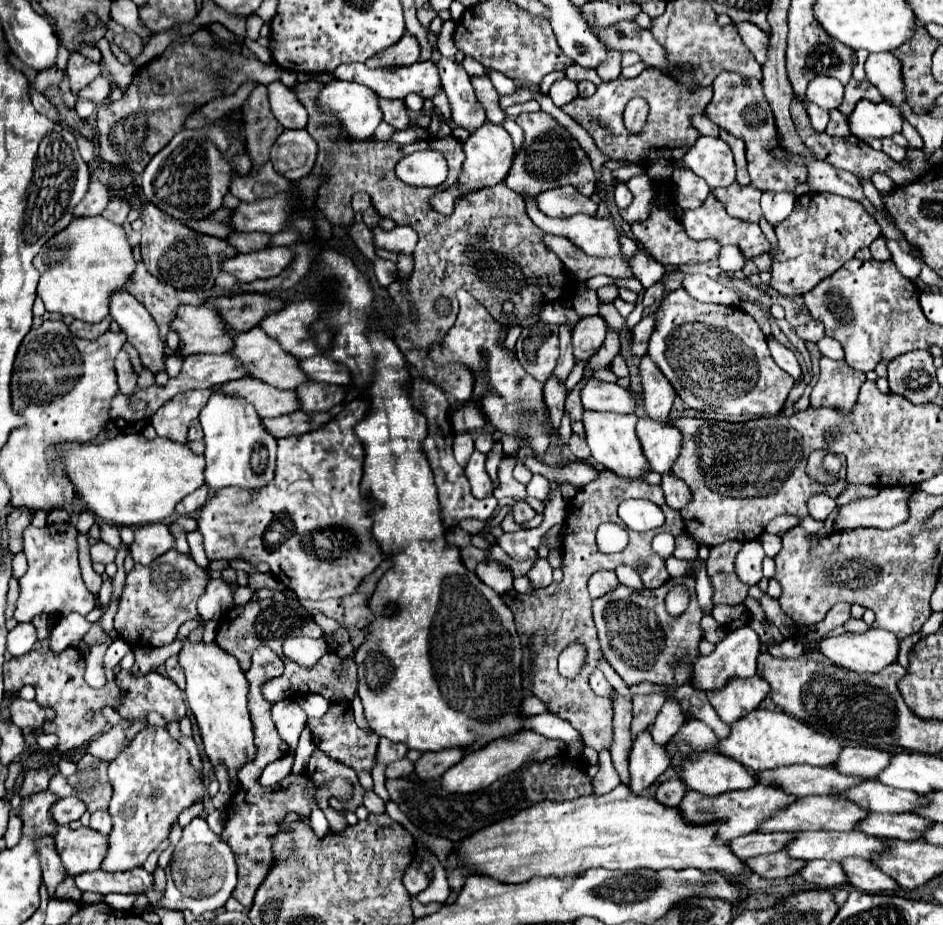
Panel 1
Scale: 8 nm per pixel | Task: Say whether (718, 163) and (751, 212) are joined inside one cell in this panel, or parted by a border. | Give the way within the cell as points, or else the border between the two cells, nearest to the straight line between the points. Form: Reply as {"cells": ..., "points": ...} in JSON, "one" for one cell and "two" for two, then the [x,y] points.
{"cells":"two","points":[[711,190],[728,187],[728,185],[732,185],[734,181],[737,181]]}

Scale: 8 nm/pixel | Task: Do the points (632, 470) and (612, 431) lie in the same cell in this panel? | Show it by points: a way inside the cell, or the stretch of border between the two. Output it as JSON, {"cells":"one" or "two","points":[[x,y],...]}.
{"cells":"one","points":[[622,451]]}

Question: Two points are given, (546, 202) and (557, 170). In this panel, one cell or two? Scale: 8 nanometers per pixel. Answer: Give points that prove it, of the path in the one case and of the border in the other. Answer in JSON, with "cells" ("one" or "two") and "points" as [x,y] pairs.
{"cells":"two","points":[[534,199],[544,191],[568,185],[572,185],[582,195],[591,197]]}

